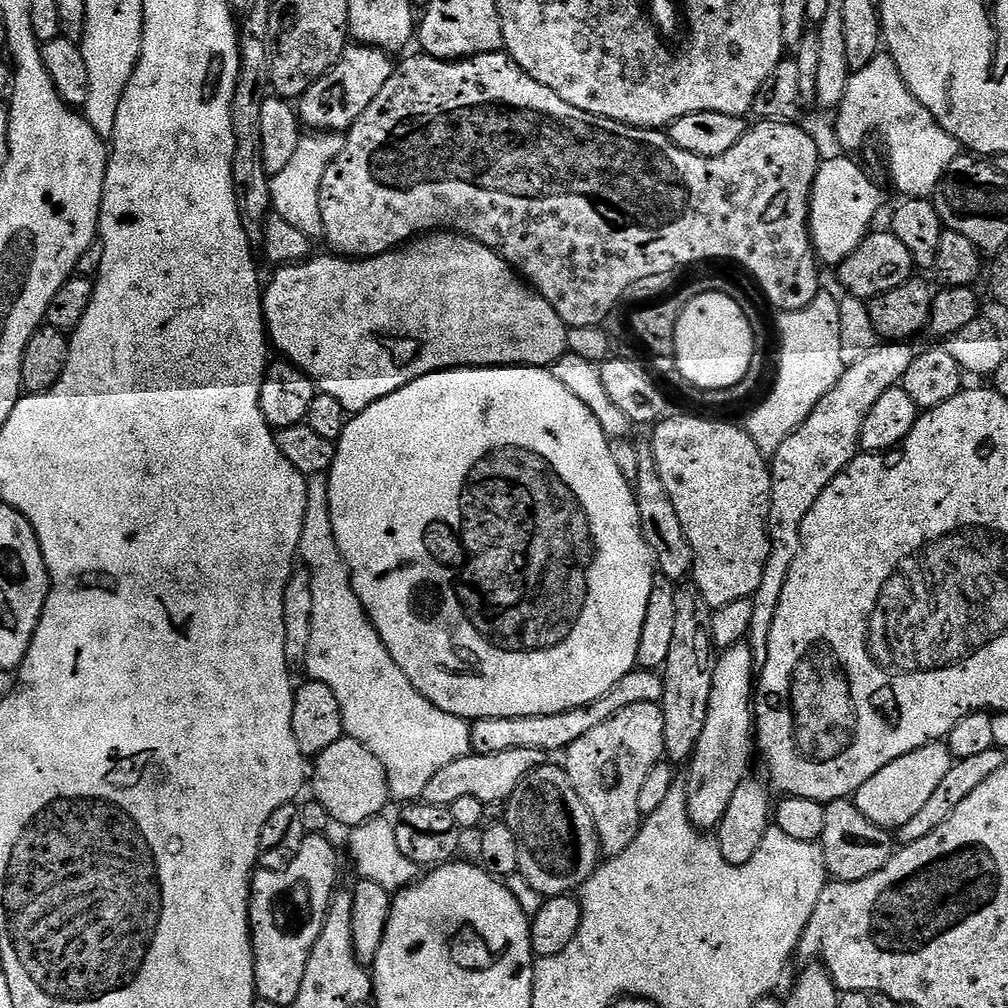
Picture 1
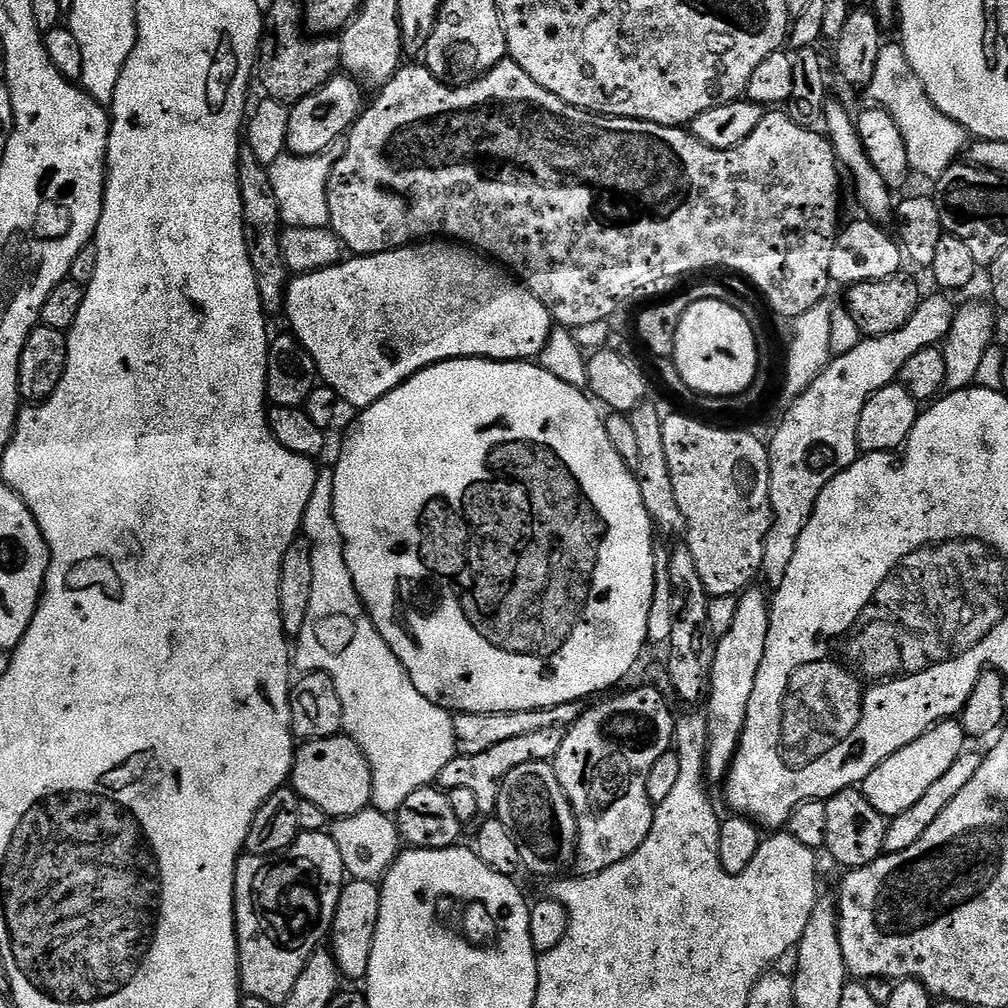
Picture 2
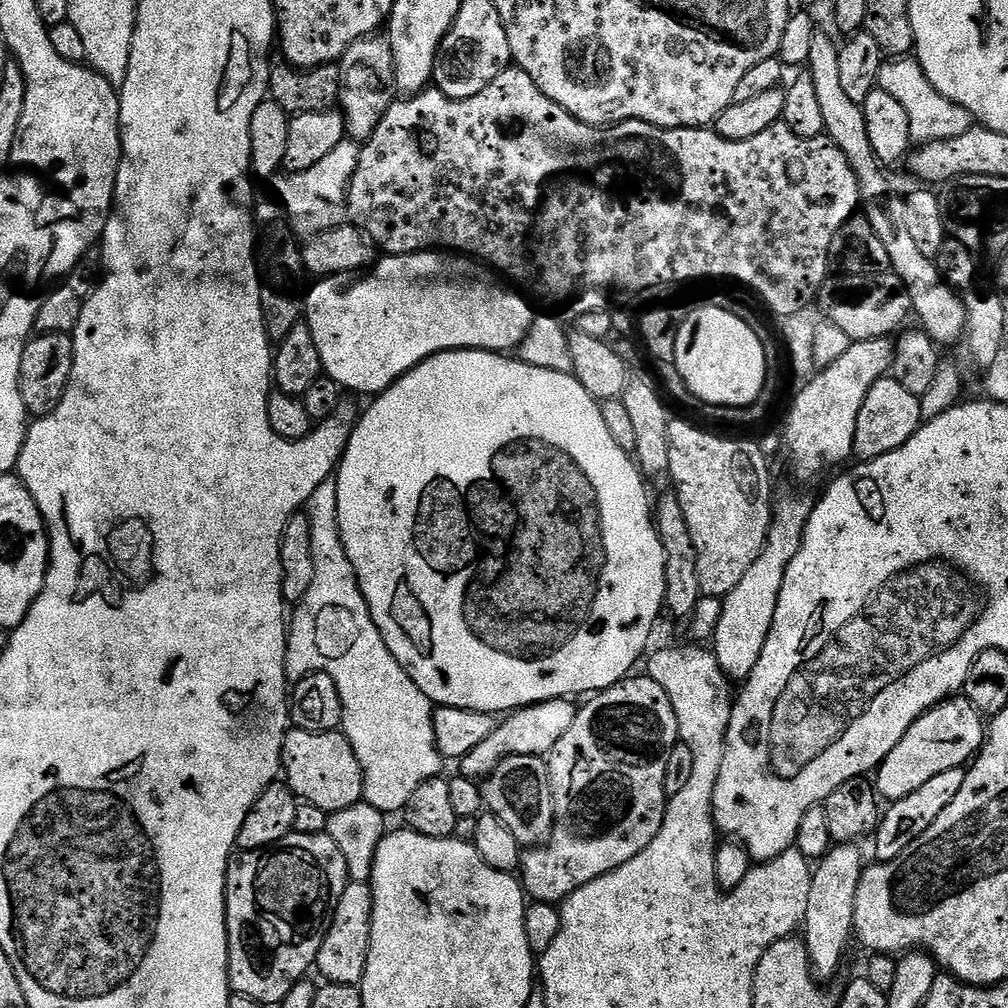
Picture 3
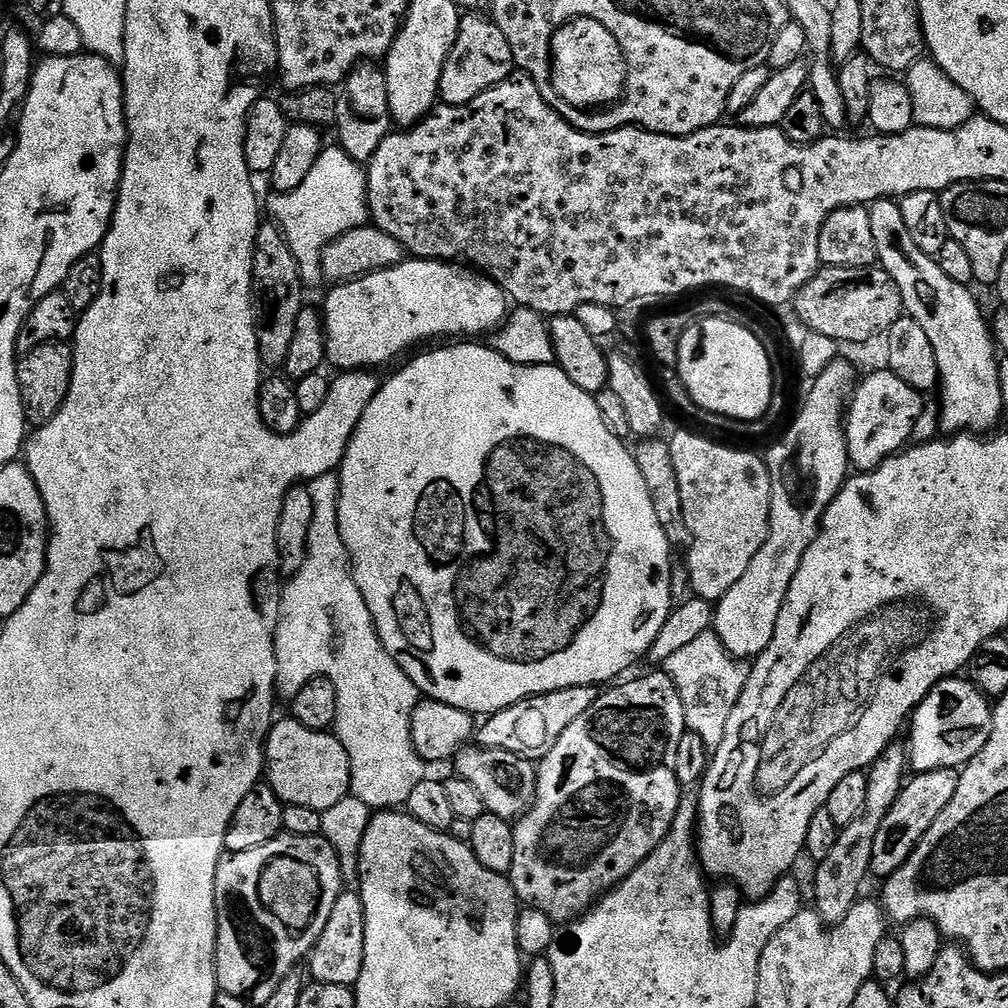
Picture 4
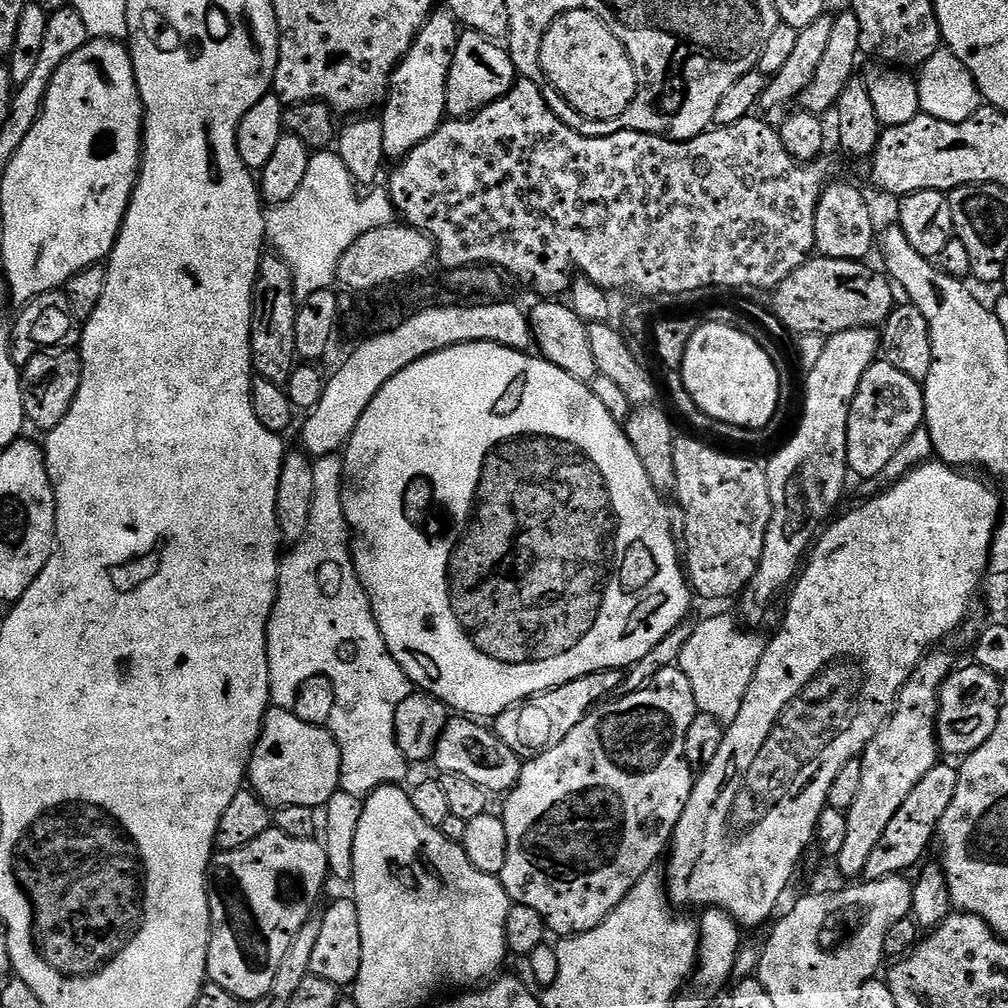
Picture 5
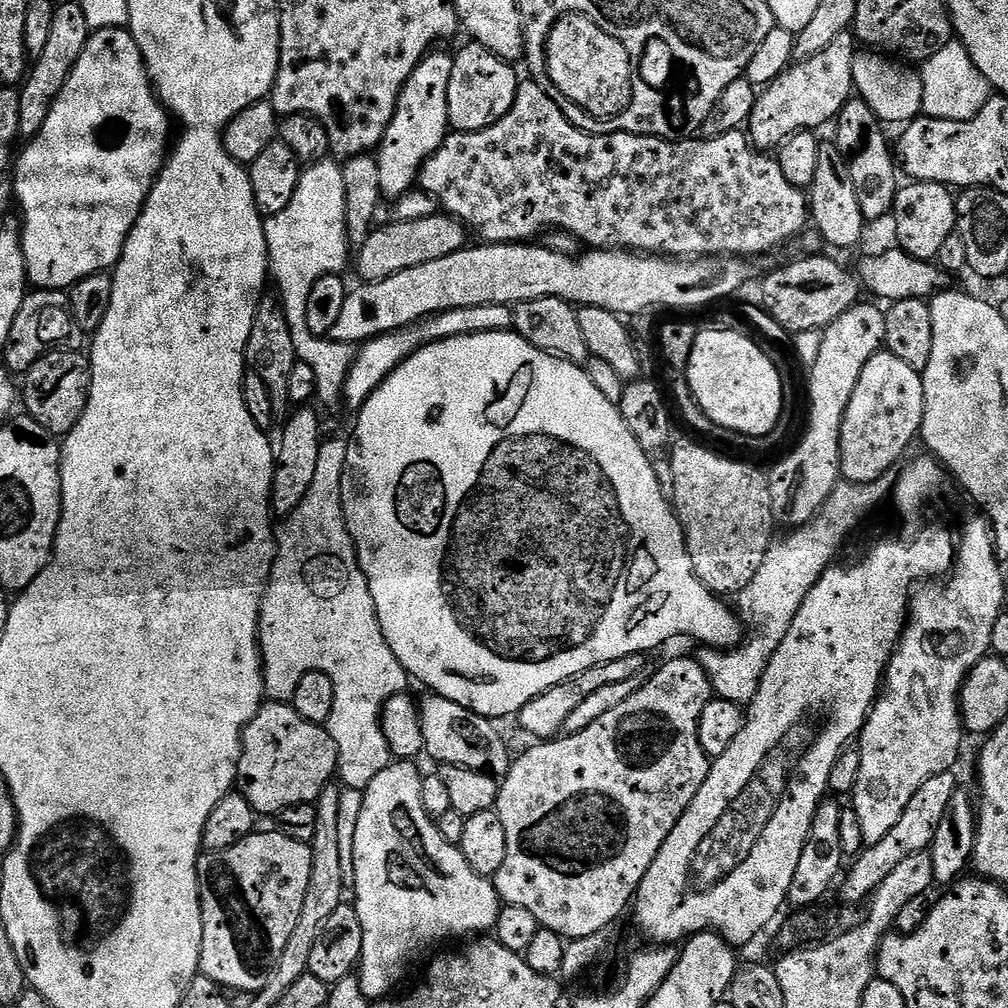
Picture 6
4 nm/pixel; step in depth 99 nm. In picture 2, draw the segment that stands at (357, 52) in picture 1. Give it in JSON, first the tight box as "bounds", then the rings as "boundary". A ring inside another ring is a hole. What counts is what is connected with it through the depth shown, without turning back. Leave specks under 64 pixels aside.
{"bounds":[286,74,365,156],"boundary":[[[337,74],[325,82],[314,94],[302,98],[288,109],[286,130],[287,151],[294,156],[323,156],[333,147],[336,139],[343,137],[356,123],[365,107],[365,93],[361,85],[347,74]]]}

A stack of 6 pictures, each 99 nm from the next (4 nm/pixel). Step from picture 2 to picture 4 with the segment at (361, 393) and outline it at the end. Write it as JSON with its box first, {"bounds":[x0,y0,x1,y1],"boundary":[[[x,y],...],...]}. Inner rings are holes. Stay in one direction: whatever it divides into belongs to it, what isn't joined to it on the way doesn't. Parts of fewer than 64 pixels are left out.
{"bounds":[322,258,510,370],"boundary":[[[405,258],[401,264],[386,270],[371,272],[368,276],[360,276],[357,280],[340,282],[336,288],[322,303],[322,315],[324,318],[324,337],[326,338],[326,350],[328,351],[327,363],[333,364],[336,370],[376,370],[379,364],[388,364],[396,360],[407,348],[415,346],[419,340],[436,340],[439,336],[456,336],[452,338],[480,338],[480,335],[491,334],[508,319],[510,311],[510,297],[495,280],[491,280],[483,272],[465,266],[460,262],[449,262],[446,260],[421,260],[419,258]]]}

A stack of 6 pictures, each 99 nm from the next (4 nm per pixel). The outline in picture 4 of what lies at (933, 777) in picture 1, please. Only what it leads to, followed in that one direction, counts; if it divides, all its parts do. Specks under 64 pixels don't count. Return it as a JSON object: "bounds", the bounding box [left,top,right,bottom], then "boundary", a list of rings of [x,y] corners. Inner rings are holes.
{"bounds":[908,676,992,773],"boundary":[[[955,676],[936,683],[910,718],[908,762],[911,769],[917,773],[964,767],[981,752],[990,738],[992,709],[989,697],[971,679]]]}

